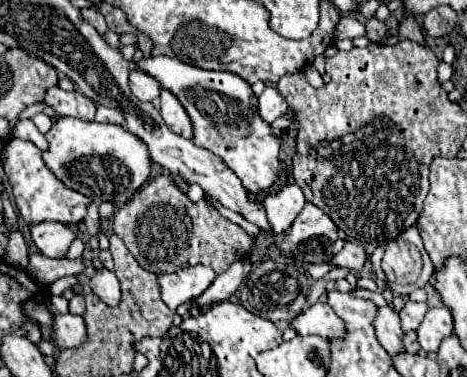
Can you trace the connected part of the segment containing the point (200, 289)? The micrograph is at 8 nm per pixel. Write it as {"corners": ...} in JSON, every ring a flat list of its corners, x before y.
{"corners":[[189,266,181,268,173,274,159,276,159,288,161,288,161,300,175,310,177,306,185,304,187,300,197,298,203,294,211,282,215,280,215,272,207,266]]}

